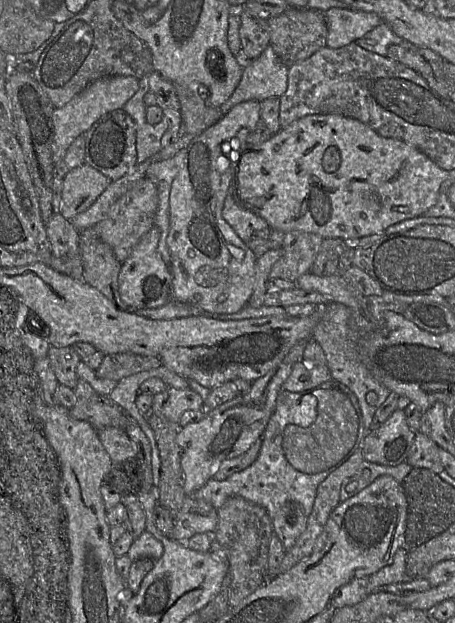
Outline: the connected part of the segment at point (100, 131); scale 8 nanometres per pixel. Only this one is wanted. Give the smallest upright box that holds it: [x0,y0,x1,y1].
[85,108,137,181]

